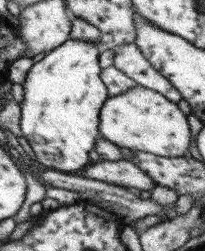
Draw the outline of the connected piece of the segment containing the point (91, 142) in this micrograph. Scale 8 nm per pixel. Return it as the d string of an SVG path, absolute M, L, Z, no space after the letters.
M69 38L34 63L27 74L23 84L24 99L20 103L20 132L36 156L35 164L42 164L44 169L54 169L70 175L82 170L91 161L89 152L94 149L96 140L100 138L99 115L104 102L109 98L107 87L101 80L98 56L100 50L96 47L96 43Z

